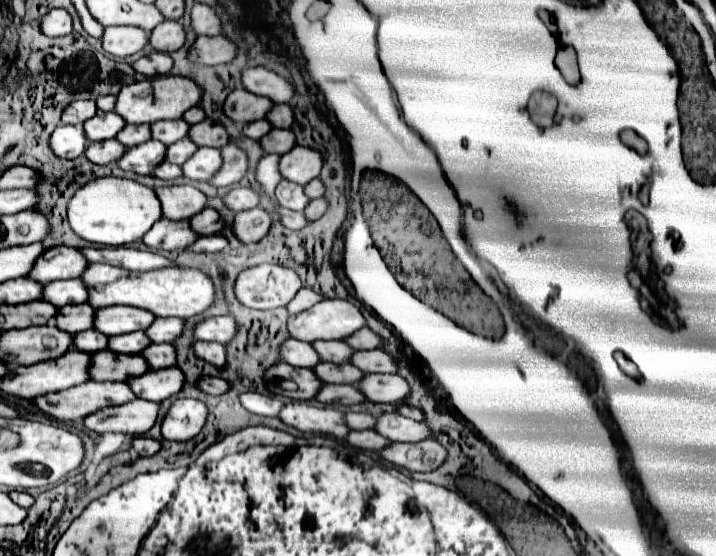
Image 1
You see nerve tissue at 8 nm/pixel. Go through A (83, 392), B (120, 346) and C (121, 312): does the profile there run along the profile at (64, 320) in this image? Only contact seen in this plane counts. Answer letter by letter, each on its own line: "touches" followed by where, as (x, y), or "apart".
A: apart
B: apart
C: touches (94, 318)

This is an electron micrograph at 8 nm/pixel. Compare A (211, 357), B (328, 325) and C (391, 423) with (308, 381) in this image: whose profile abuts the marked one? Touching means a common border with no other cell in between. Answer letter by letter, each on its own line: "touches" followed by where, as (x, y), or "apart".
A: apart
B: apart
C: apart

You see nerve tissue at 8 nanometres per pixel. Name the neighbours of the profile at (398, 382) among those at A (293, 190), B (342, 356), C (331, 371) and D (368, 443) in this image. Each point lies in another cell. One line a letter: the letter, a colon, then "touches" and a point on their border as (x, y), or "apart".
A: apart
B: apart
C: touches (361, 380)
D: apart

